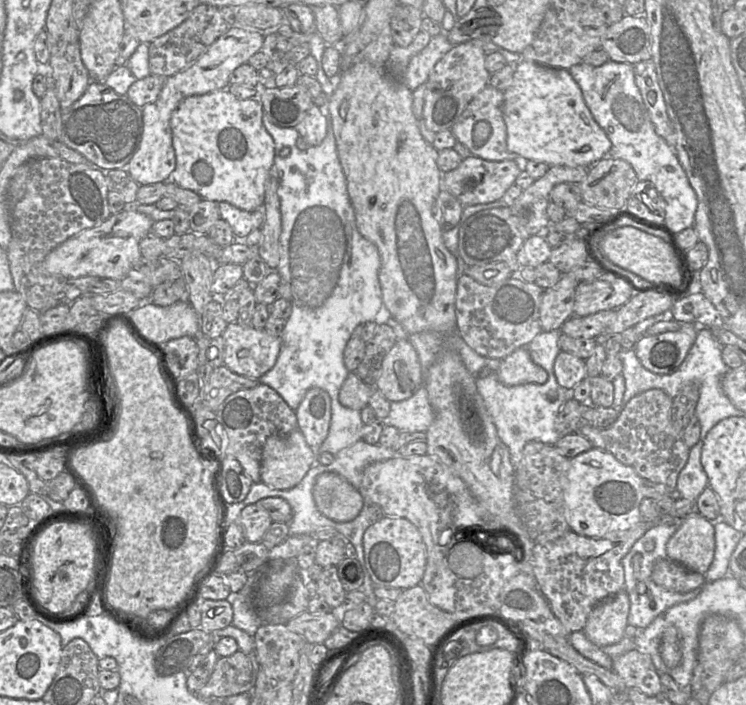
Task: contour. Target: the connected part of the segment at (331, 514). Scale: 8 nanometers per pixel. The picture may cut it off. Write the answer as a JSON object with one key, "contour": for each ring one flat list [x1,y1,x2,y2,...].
{"contour":[[324,472,317,476,313,498,320,513,336,522,355,519,364,505,360,491,334,472]]}

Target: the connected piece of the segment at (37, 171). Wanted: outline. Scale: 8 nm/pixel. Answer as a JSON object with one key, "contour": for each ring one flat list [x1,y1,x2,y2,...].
{"contour":[[39,158,22,164,10,179,8,186,11,240,6,249,14,290,19,292,29,308,37,312,60,304,71,305,81,296,110,294,121,289,121,281,94,276,66,277,49,274,43,267,45,257,58,245,79,232,93,228,110,216,108,185,102,170,84,164,73,164,60,158]]}

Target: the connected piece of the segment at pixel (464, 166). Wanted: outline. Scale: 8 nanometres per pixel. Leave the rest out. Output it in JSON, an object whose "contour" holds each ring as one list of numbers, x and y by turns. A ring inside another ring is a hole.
{"contour":[[471,156,462,160,460,165,442,174,442,189,446,189,464,206,485,204,500,200,505,192,515,184,523,167,520,161,488,161]]}

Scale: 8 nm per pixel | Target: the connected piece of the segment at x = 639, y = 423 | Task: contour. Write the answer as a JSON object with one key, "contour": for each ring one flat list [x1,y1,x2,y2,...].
{"contour":[[650,389,631,398,610,427,580,427,577,432,586,437,593,447,608,451,622,464,631,466,642,479,662,484,669,494,676,490,678,475,686,465,691,449,684,442,684,429,677,428,672,421,672,403,673,399,663,390]]}

